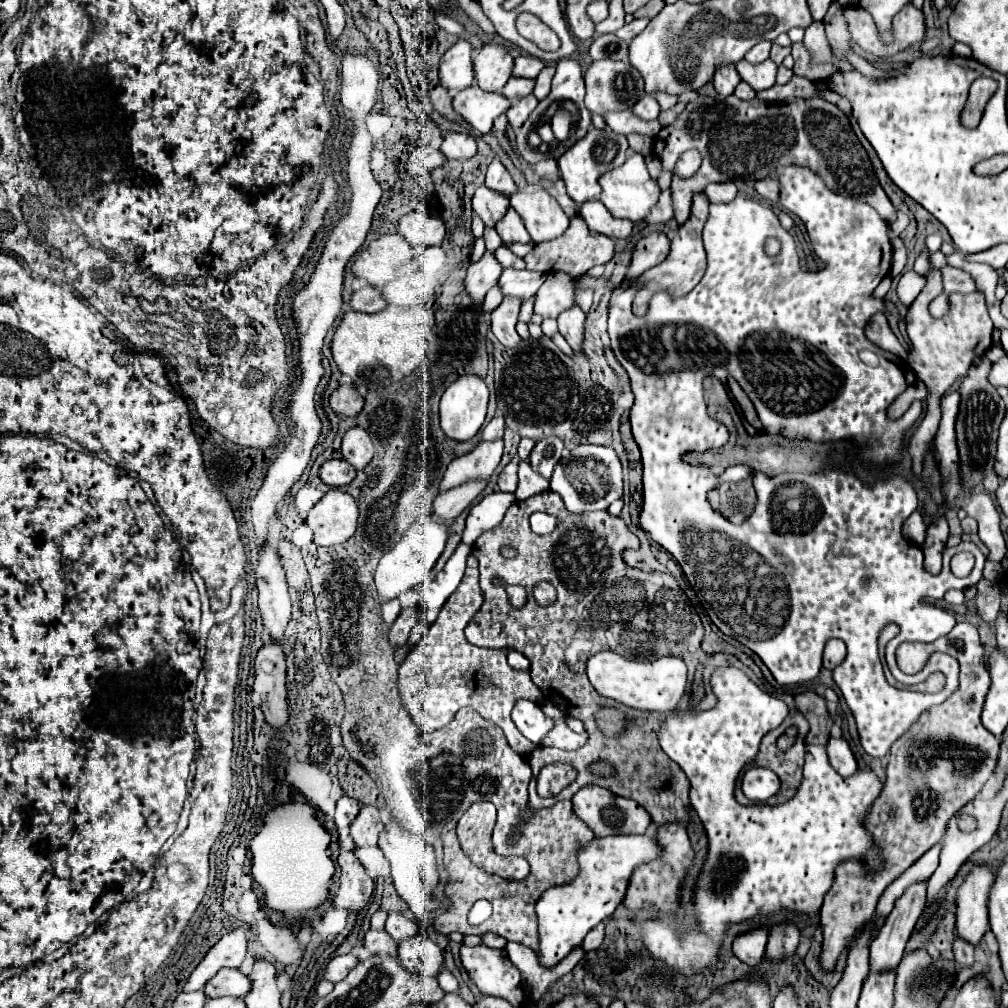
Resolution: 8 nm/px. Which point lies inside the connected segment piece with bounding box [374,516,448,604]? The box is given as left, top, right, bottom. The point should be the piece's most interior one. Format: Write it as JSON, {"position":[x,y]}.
{"position":[409,563]}

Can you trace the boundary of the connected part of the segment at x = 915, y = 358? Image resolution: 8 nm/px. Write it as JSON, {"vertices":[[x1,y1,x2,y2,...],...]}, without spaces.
{"vertices":[[940,270,928,272,926,276,928,284,918,294,918,298,912,302,906,314,906,332,912,342,910,350,910,366,914,368,916,377,926,384,928,388,928,410,920,426,916,428,914,436,908,442,908,454,912,456,914,466,922,468,922,462,928,454,928,448,934,440,934,434,940,424,940,398,944,392,948,392,960,378,964,378,972,366,972,360,976,356,982,356,992,346,992,320,988,316,988,304,982,292,970,292,970,294,950,294,950,314,936,320,928,314,928,304,942,292,942,274]]}

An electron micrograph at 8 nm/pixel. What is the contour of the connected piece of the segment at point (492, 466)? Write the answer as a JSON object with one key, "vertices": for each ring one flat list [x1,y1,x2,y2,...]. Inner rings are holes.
{"vertices":[[502,440,482,442,472,452,454,458,448,464,448,470,444,472,438,494,444,494,450,488,456,488,456,486,466,484,470,480,486,480,488,482,500,464,502,448,504,448]]}

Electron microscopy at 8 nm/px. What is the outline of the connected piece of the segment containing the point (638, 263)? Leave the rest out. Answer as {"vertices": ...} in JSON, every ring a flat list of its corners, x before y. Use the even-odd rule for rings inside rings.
{"vertices":[[652,232,652,234,644,236,634,248,632,264,630,264,626,278,634,280,644,270,658,266,668,256,668,248,670,248,670,238,664,232]]}

